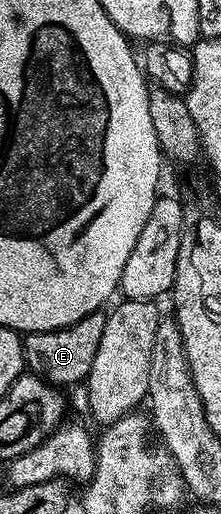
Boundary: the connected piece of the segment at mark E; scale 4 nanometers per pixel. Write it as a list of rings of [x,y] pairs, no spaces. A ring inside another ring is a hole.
[[[100,311],[85,315],[77,323],[69,327],[60,329],[50,329],[49,331],[37,331],[29,333],[23,337],[23,364],[34,376],[40,377],[42,381],[48,381],[50,385],[64,387],[63,385],[75,385],[86,382],[89,371],[93,367],[93,359],[97,355],[97,346],[101,344],[101,334],[105,331],[107,313]]]

